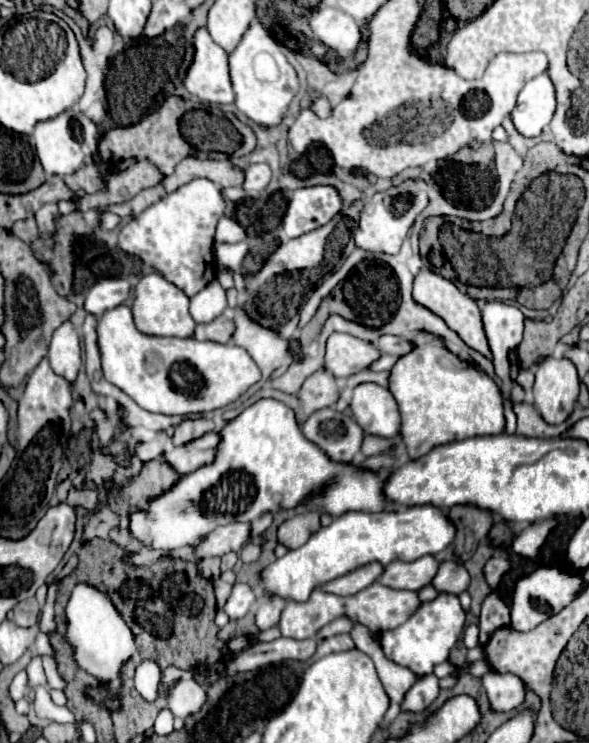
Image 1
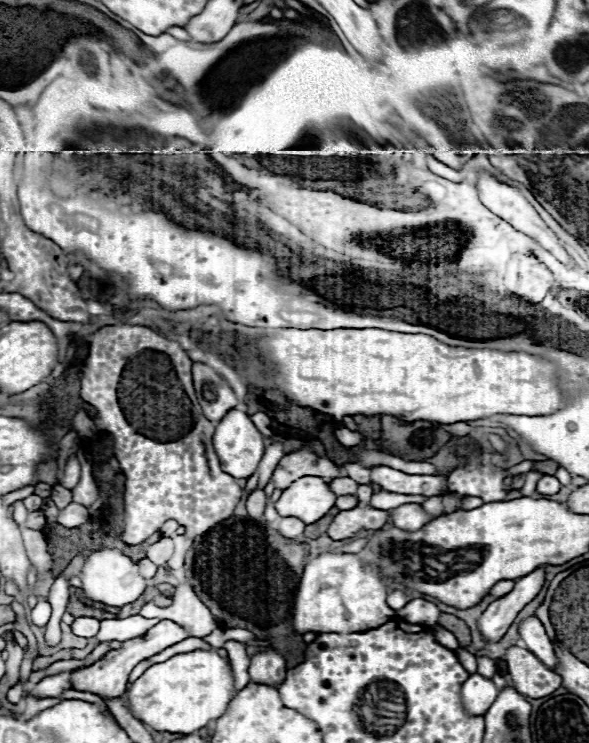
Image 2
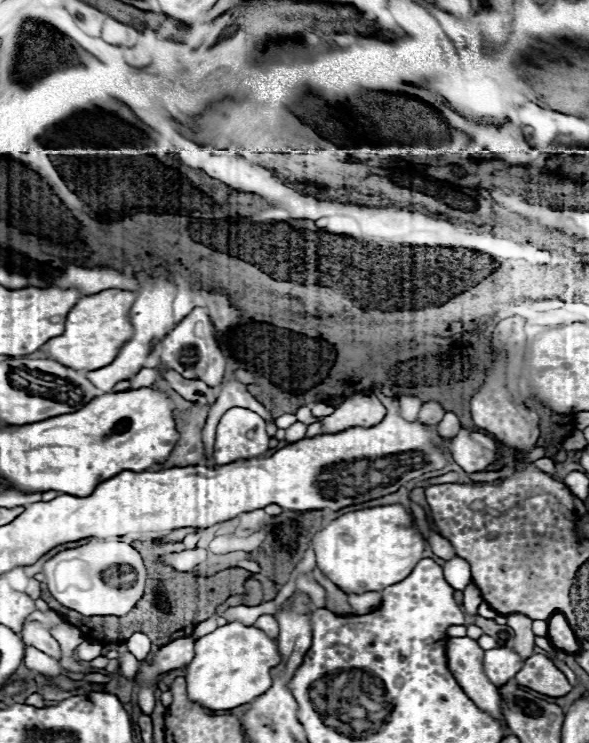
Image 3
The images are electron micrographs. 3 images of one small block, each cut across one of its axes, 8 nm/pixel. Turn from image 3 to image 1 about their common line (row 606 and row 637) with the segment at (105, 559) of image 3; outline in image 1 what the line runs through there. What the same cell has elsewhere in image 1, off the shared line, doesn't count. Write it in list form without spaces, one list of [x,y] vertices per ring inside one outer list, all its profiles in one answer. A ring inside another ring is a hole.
[[[78,584],[74,588],[70,602],[66,606],[66,618],[68,618],[66,640],[74,646],[76,662],[86,672],[90,672],[102,688],[108,688],[116,698],[120,698],[118,694],[118,688],[122,684],[120,668],[134,652],[134,636],[132,630],[126,626],[124,618],[118,614],[114,604],[102,592],[88,584]]]

